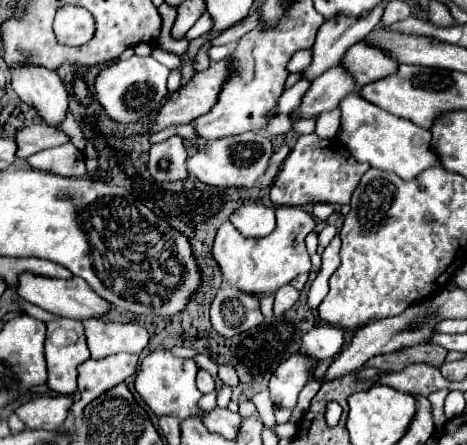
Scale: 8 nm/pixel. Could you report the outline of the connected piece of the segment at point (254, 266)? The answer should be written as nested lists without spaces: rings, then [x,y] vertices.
[[[278,207],[276,209],[276,229],[268,237],[248,239],[238,233],[238,229],[226,221],[214,239],[214,259],[218,261],[224,281],[244,293],[274,293],[282,285],[290,283],[300,273],[312,269],[310,255],[304,245],[304,237],[314,229],[314,217],[300,207]]]

